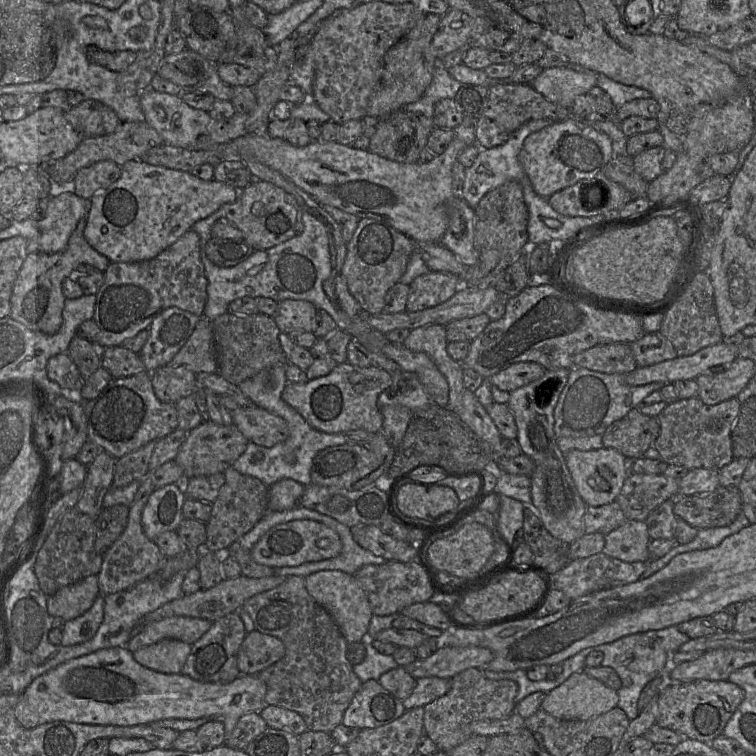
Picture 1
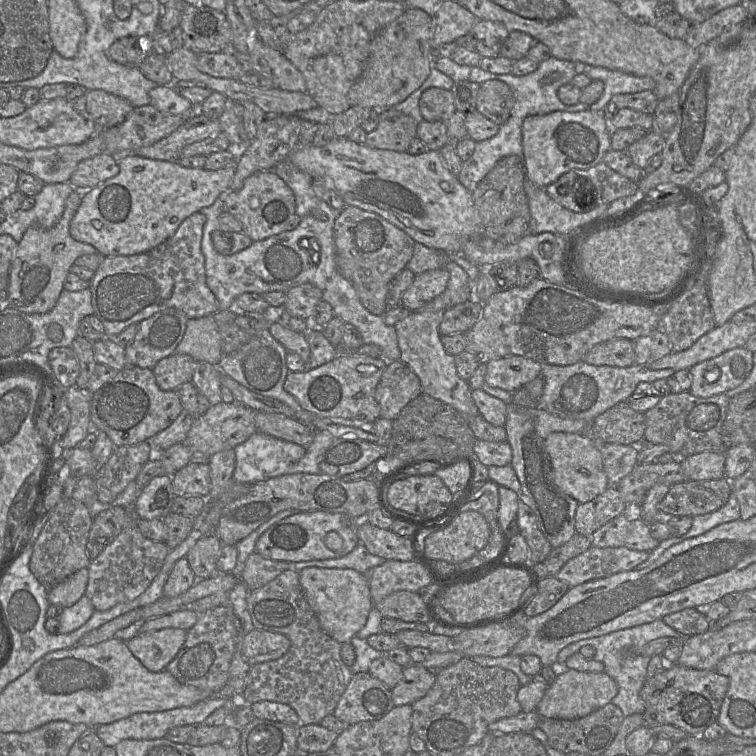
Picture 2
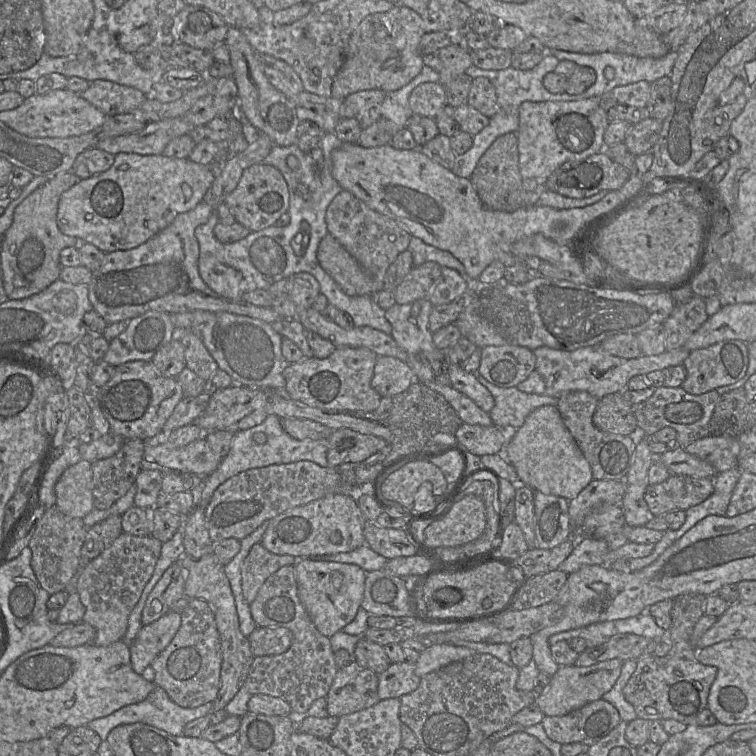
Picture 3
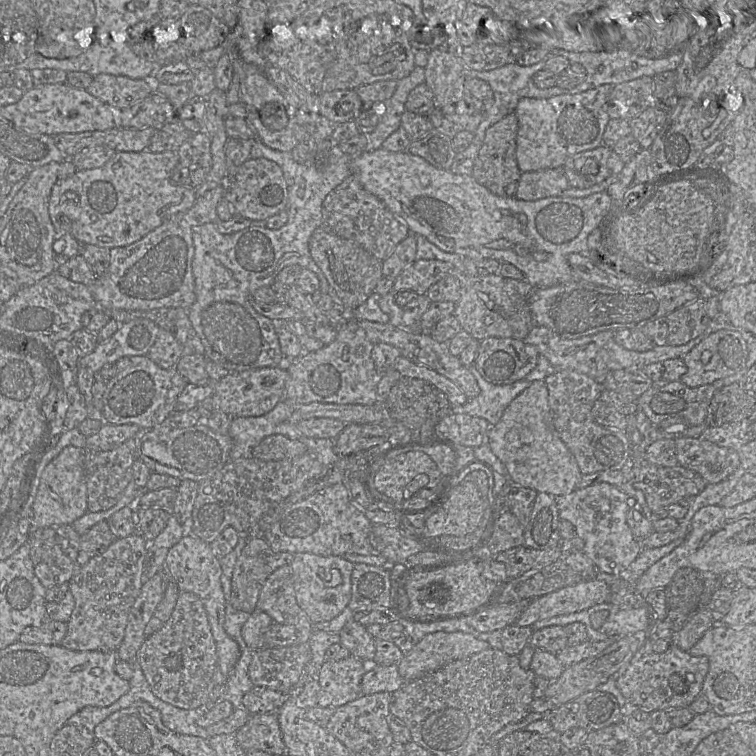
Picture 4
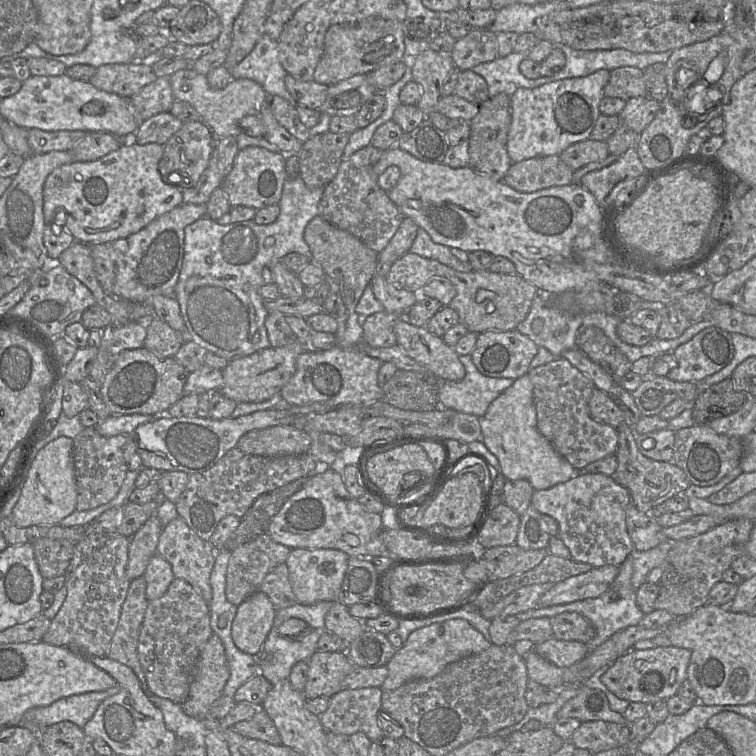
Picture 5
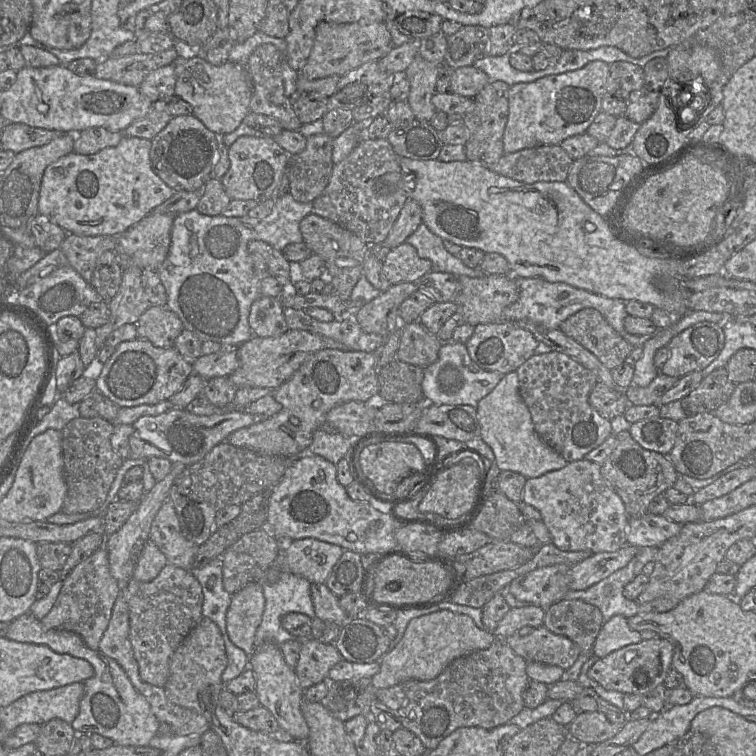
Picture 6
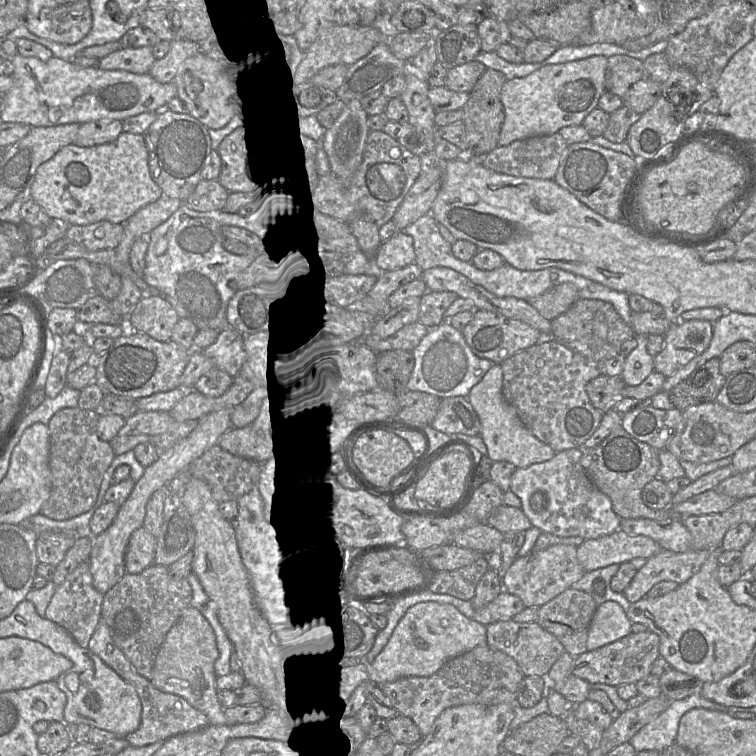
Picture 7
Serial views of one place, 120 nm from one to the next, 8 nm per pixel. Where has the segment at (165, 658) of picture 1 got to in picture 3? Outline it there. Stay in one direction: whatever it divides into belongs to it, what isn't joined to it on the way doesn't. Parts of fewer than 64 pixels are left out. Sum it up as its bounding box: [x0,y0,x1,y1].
[129,610,181,674]

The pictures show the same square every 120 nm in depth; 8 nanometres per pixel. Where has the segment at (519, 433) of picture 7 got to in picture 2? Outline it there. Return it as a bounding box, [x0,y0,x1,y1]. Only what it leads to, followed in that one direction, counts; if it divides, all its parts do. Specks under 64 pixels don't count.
[544,432,610,503]

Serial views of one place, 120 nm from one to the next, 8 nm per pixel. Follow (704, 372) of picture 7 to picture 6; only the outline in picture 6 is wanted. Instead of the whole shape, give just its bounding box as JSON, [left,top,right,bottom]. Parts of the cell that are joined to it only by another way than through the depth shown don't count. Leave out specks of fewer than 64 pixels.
[680,367,735,416]

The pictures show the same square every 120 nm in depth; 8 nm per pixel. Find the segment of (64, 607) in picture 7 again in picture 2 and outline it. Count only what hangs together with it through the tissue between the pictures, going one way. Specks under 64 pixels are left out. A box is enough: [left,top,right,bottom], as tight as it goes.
[84,507,170,611]

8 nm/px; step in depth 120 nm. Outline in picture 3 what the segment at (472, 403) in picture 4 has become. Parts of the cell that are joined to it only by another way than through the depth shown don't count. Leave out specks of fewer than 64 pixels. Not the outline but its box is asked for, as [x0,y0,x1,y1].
[473,371,558,434]

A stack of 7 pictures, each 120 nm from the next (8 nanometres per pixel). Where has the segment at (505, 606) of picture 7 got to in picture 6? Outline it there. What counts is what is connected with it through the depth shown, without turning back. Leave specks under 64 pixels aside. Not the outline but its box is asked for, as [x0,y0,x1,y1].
[493,605,545,639]

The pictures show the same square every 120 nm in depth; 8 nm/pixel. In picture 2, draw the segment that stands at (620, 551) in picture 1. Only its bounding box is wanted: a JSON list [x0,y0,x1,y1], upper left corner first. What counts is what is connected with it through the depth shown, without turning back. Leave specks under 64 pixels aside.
[588,514,660,552]

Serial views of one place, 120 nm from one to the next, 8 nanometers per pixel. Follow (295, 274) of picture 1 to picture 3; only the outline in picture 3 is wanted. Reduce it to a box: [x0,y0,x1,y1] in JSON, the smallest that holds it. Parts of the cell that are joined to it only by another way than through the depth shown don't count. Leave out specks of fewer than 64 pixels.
[195,133,392,335]

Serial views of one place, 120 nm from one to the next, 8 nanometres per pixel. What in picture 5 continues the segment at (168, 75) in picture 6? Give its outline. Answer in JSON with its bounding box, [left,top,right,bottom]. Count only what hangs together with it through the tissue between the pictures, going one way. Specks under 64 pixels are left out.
[130,77,175,121]

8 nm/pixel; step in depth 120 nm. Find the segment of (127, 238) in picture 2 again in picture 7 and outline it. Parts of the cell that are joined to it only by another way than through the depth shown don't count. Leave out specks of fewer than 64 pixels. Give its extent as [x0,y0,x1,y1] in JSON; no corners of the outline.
[31,132,162,226]

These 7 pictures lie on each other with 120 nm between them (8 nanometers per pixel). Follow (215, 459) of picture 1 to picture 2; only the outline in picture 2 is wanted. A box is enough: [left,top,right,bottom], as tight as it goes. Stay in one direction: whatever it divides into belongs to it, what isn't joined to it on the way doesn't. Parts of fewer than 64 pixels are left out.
[184,401,257,461]

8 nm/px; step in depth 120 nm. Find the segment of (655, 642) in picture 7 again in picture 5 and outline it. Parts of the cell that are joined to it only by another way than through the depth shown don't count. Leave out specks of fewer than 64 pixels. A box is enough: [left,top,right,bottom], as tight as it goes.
[602,647,691,704]

